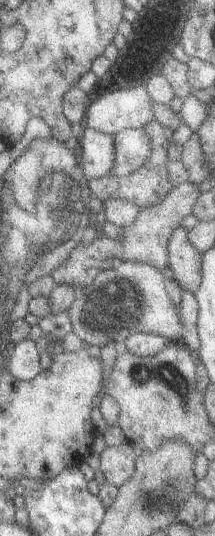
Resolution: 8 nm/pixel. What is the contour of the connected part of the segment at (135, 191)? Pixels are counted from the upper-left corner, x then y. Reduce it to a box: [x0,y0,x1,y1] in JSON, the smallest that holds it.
[81,119,173,209]

